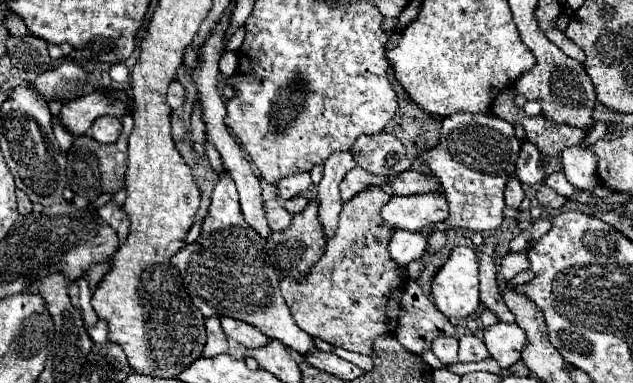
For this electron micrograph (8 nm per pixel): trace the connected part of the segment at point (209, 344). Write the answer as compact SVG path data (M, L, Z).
M216 316L208 318L206 320L206 332L208 332L208 340L206 340L202 356L212 358L212 356L228 352L228 340L226 340L226 334L220 326L220 318L216 318Z

